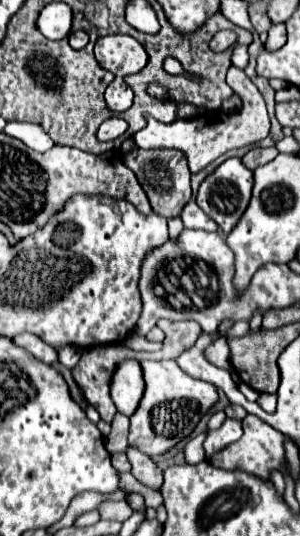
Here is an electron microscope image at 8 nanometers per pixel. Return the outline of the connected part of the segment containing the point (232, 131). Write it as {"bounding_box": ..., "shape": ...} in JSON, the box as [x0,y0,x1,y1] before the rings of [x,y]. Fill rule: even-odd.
{"bounding_box":[134,67,270,173],"shape":[[[230,67],[228,85],[242,99],[242,109],[238,113],[222,113],[222,111],[206,111],[190,119],[178,119],[172,123],[160,123],[152,117],[146,117],[148,125],[134,135],[134,141],[142,149],[178,149],[188,157],[188,165],[192,173],[202,171],[208,163],[228,153],[230,149],[246,147],[262,141],[270,131],[270,117],[266,111],[266,103],[258,87],[246,77],[242,69]]]}

